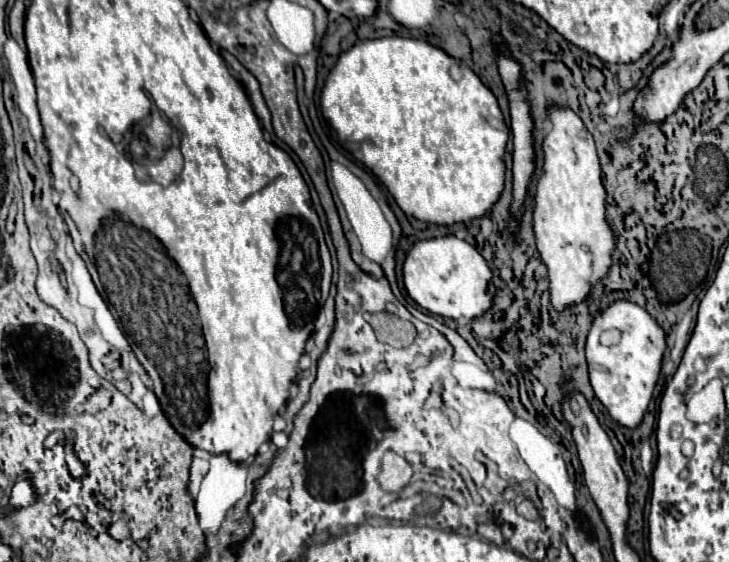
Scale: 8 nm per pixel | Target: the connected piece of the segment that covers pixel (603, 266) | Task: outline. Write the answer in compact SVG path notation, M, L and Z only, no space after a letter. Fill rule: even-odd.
M549 107L547 113L553 127L543 141L545 165L537 183L533 229L537 251L549 271L551 305L555 311L565 311L583 303L591 287L607 277L613 263L615 239L605 219L607 191L601 181L599 155L591 133L571 109Z

